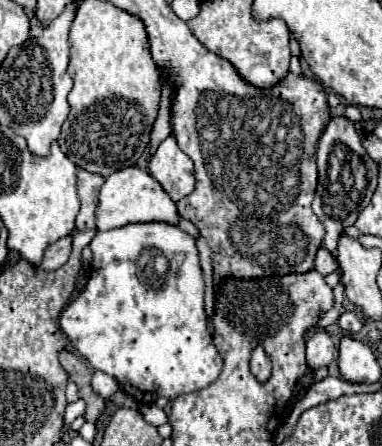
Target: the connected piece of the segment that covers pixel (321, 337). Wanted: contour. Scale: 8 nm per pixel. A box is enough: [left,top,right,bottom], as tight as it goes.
[306,332,334,370]

